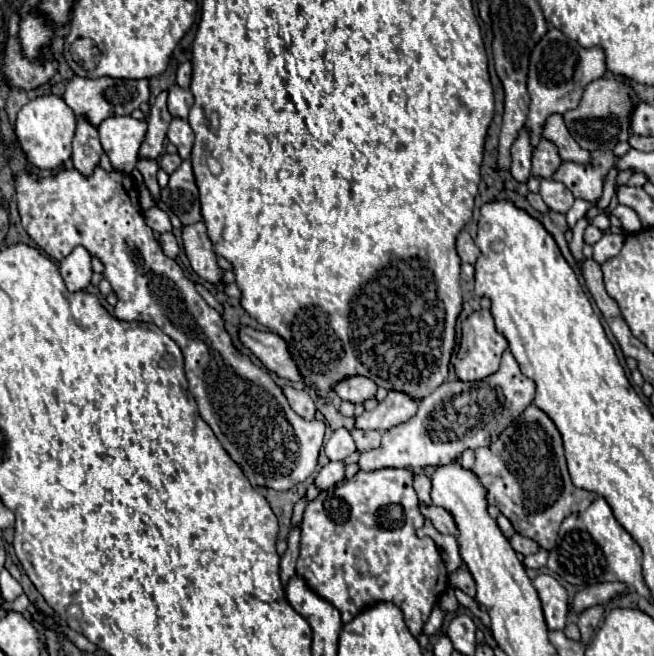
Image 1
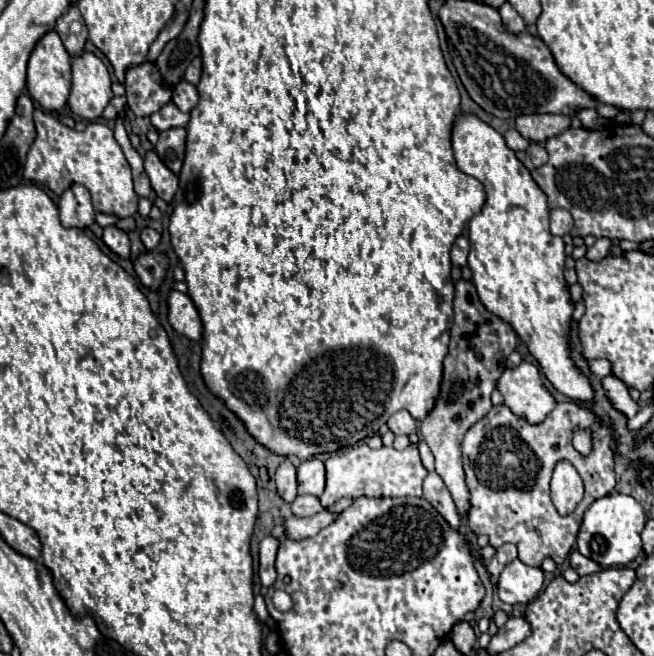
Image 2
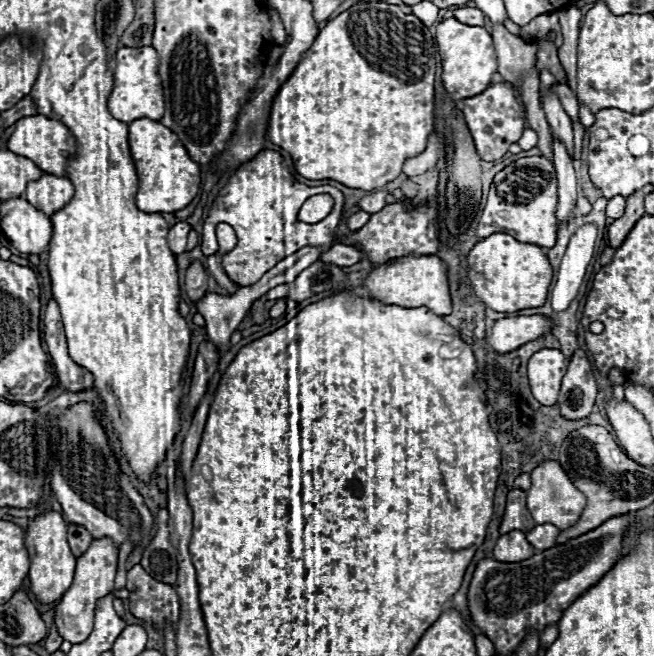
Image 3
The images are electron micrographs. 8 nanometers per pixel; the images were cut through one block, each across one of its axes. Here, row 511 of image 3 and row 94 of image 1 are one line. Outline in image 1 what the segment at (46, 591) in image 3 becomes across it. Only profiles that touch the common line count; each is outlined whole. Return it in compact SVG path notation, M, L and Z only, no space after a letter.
M48 94L48 96L38 96L22 106L16 118L14 134L26 160L32 166L40 170L52 170L60 168L72 158L74 130L76 130L76 116L72 114L72 108L60 96Z

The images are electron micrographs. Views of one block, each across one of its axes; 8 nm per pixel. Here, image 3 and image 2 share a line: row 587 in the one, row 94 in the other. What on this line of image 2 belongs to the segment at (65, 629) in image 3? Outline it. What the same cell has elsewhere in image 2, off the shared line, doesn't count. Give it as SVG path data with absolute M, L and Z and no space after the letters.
M88 52L72 58L72 92L68 98L70 110L76 116L94 122L102 118L102 112L112 98L112 82L104 62Z

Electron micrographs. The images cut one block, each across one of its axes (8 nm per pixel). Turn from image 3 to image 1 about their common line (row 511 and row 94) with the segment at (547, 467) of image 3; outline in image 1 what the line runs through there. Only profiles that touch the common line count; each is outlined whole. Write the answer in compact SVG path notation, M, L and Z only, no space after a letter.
M548 28L546 36L534 46L528 62L528 94L530 112L526 128L530 130L530 144L536 146L542 138L544 124L552 114L564 114L580 104L586 84L606 74L606 54L600 46L582 48L576 40L570 40L562 30Z

